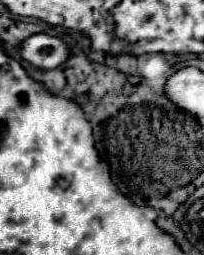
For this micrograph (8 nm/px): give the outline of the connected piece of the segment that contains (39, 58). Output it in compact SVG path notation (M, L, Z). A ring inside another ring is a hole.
M35 34L21 44L21 56L35 68L51 70L69 60L69 46L63 38L49 34Z

